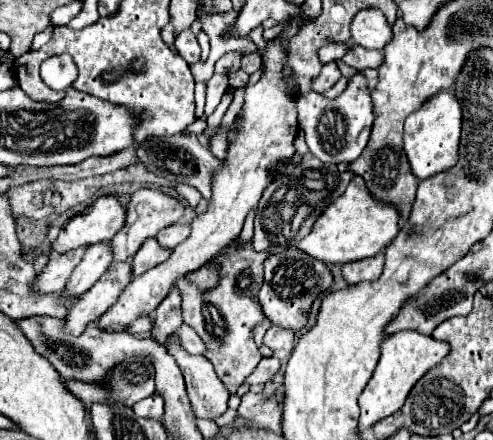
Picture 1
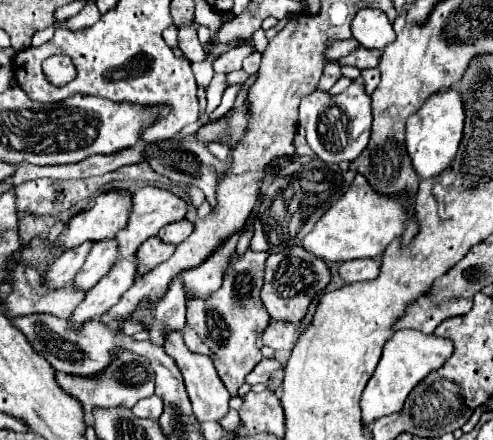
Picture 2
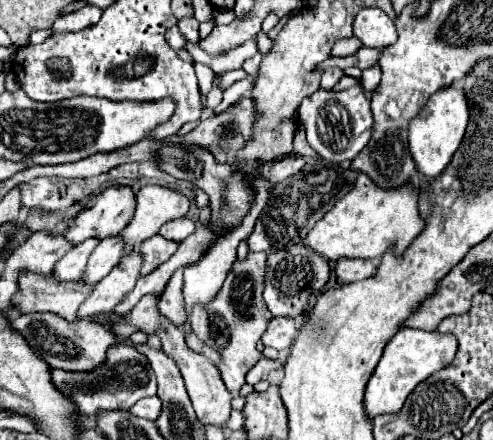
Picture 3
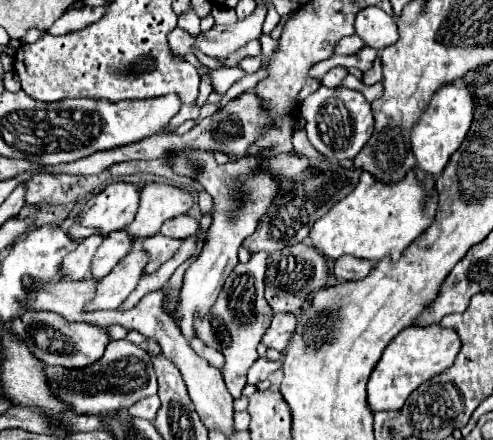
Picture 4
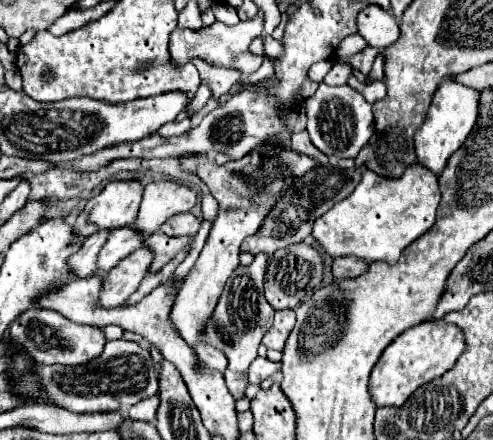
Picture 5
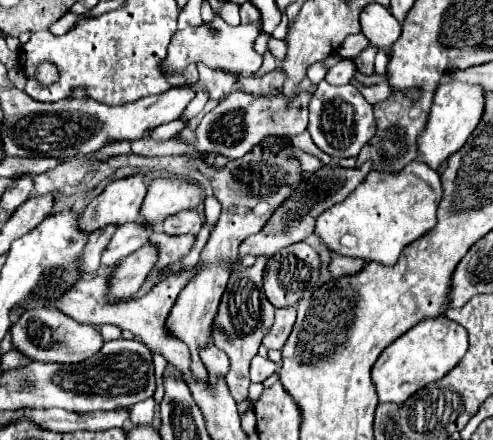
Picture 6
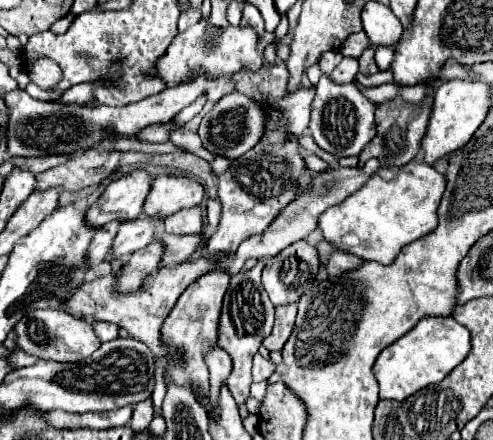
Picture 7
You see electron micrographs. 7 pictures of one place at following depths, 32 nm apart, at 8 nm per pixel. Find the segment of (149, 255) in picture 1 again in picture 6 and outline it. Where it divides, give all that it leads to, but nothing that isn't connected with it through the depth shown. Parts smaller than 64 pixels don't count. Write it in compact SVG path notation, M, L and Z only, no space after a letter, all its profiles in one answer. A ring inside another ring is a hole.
M152 232L150 244L158 248L158 260L154 264L154 272L160 272L168 264L180 262L190 252L194 236L168 236L164 232Z

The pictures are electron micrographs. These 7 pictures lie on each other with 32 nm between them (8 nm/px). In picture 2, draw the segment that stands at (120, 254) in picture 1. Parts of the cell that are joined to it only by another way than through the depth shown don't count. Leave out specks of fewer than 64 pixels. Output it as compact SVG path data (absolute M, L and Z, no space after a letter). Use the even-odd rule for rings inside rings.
M144 186L138 192L132 194L132 212L128 216L128 224L124 230L120 230L114 240L118 244L118 258L132 258L138 250L138 246L148 240L150 236L156 236L160 232L162 226L172 224L182 220L186 214L186 202L174 194L170 194L168 190L160 190L154 186Z

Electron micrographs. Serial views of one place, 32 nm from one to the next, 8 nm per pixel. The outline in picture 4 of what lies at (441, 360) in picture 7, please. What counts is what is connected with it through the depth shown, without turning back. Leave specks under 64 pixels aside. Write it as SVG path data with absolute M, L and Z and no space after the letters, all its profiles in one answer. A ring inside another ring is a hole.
M438 324L432 328L404 328L384 350L368 380L368 408L376 412L400 410L406 398L426 380L450 368L460 352L460 338L452 330L442 330Z

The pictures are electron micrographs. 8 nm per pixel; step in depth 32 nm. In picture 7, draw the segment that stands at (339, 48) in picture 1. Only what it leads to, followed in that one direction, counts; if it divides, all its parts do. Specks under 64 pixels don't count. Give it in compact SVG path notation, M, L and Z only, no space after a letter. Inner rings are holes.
M356 32L352 36L348 36L340 48L340 52L344 56L352 56L352 58L358 58L360 52L364 52L364 48L370 46L370 40L368 36L364 36L364 32Z

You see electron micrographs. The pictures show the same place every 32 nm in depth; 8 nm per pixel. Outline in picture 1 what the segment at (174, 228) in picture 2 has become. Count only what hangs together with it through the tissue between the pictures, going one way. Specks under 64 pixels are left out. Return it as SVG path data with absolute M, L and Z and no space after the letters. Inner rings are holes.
M174 224L174 226L168 226L168 228L160 230L158 236L156 236L156 242L158 242L162 248L174 250L180 242L184 242L184 238L188 238L188 232L190 232L190 226Z

